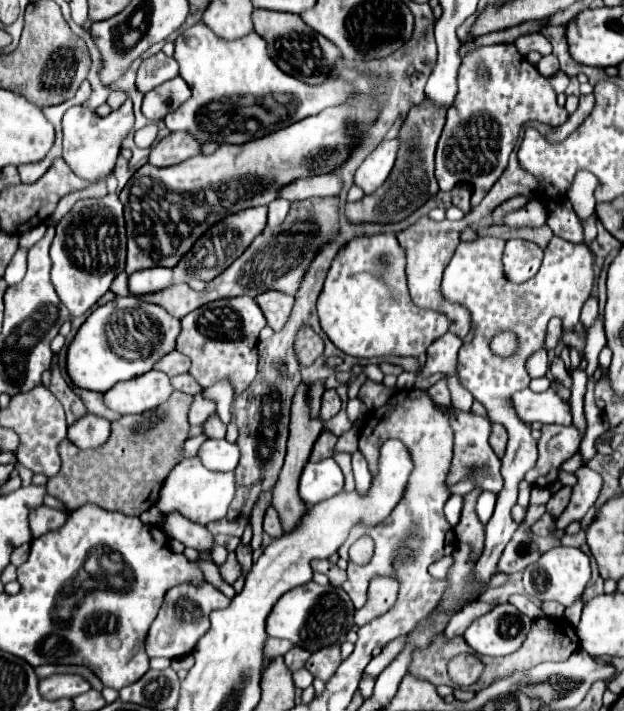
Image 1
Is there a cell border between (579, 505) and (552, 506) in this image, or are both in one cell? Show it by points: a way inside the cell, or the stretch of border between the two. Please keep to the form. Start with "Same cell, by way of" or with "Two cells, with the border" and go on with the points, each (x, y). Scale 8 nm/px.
Two cells, with the border (557, 519), (558, 516), (560, 516), (560, 514), (562, 514), (562, 512), (564, 512), (564, 510), (568, 507), (568, 504), (571, 500), (573, 487)

